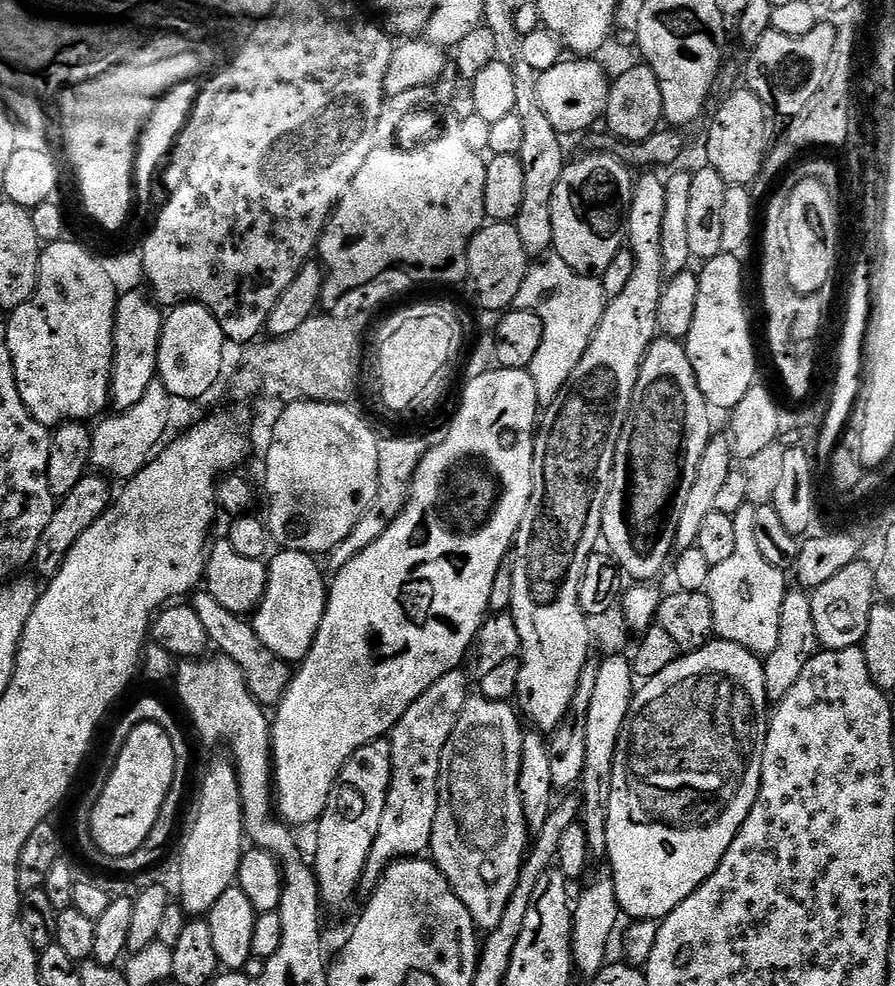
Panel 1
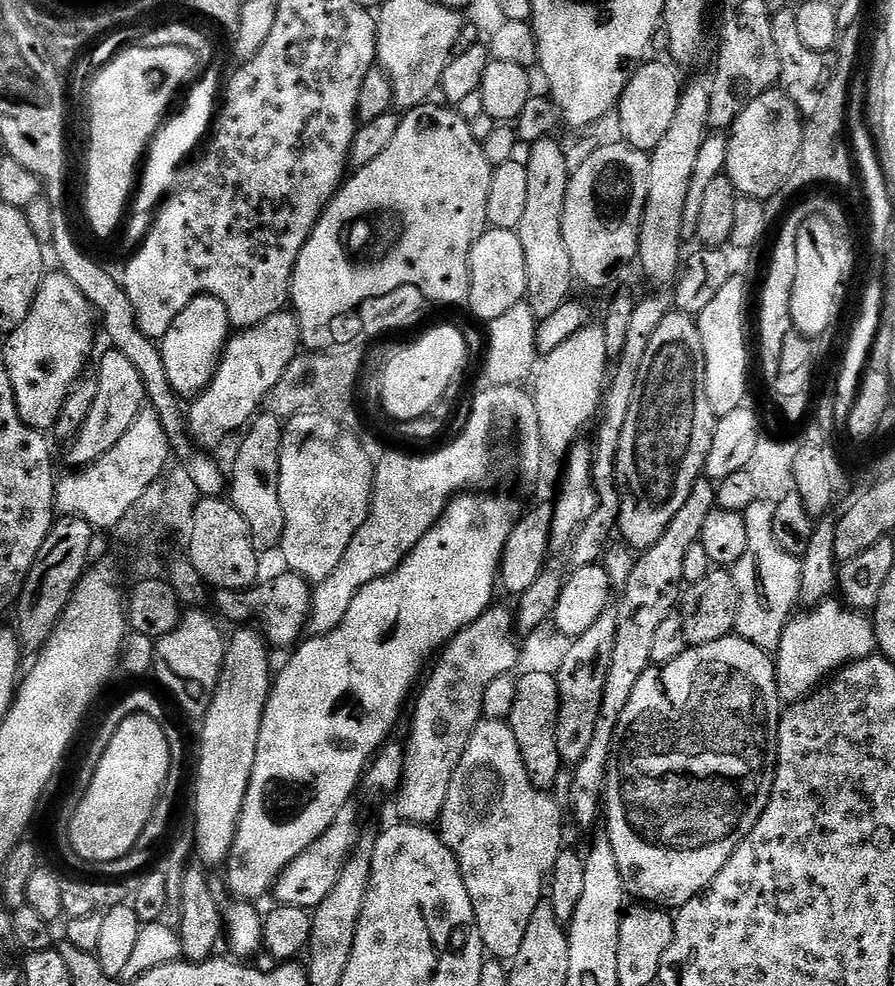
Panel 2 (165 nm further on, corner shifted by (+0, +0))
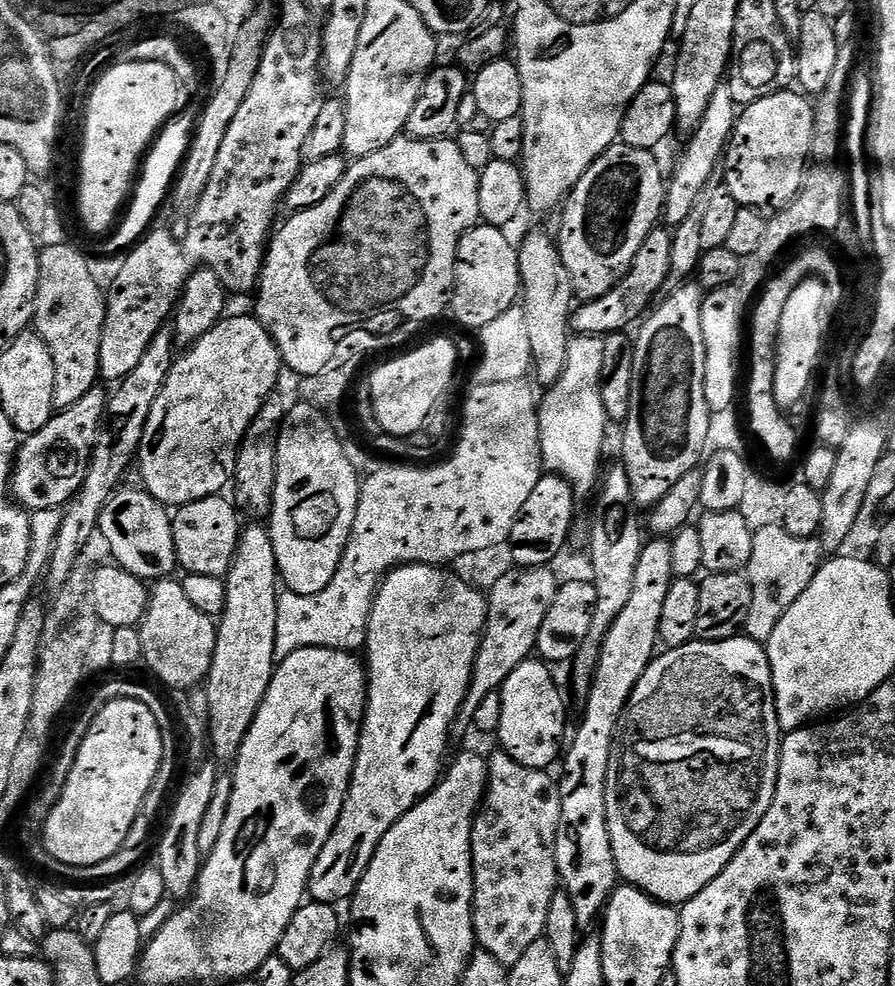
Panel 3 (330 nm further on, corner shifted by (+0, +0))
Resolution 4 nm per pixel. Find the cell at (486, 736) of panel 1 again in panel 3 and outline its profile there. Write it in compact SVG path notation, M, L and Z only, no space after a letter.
M496 750L493 756L487 757L488 761L488 787L484 790L484 802L480 805L479 812L476 813L476 821L472 824L472 925L476 935L477 945L483 951L488 952L496 961L505 966L511 966L534 946L536 940L544 936L544 927L546 926L546 914L550 910L550 902L558 891L558 877L556 873L555 848L556 835L559 832L560 815L562 814L562 802L560 801L560 785L554 779L548 777L547 771L538 768L527 768L514 758L510 758L503 750Z

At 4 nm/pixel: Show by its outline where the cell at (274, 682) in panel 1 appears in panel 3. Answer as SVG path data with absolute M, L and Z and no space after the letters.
M121 487L113 492L104 509L100 511L99 535L104 535L108 548L119 567L126 569L145 582L155 582L171 577L177 571L174 550L172 516L165 505L159 504L152 495L139 487Z

